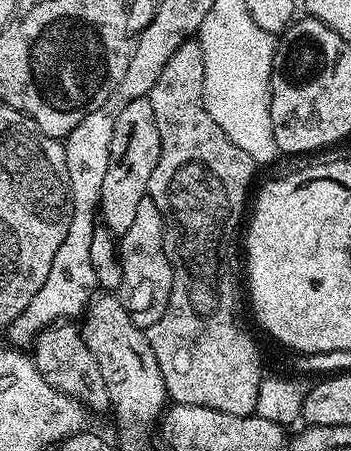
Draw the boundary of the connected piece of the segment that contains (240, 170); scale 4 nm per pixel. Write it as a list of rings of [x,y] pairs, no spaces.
[[[186,41],[180,46],[178,53],[174,53],[174,57],[170,57],[170,61],[166,61],[166,69],[162,69],[162,77],[158,77],[158,81],[154,81],[154,89],[147,95],[147,98],[150,105],[154,105],[154,121],[158,121],[158,137],[160,138],[160,156],[158,165],[154,165],[154,173],[150,173],[147,198],[152,199],[154,205],[158,205],[164,218],[164,248],[172,263],[172,292],[170,301],[166,305],[166,313],[162,313],[162,317],[158,317],[158,321],[154,321],[154,325],[147,328],[146,334],[154,349],[154,357],[158,357],[158,369],[162,369],[168,397],[173,404],[185,403],[195,407],[218,409],[231,415],[250,415],[256,410],[258,385],[260,380],[265,378],[266,371],[260,368],[260,351],[256,348],[255,341],[240,328],[240,323],[236,320],[236,290],[239,287],[241,290],[242,287],[242,247],[241,244],[240,247],[236,244],[236,234],[239,231],[241,234],[242,231],[242,220],[245,218],[246,204],[250,199],[248,186],[252,183],[252,174],[258,171],[258,164],[250,157],[250,153],[242,153],[242,149],[238,149],[238,145],[234,145],[234,141],[230,141],[230,137],[226,137],[226,133],[222,133],[222,129],[218,129],[214,117],[210,117],[210,113],[206,113],[204,53],[199,42]]]

